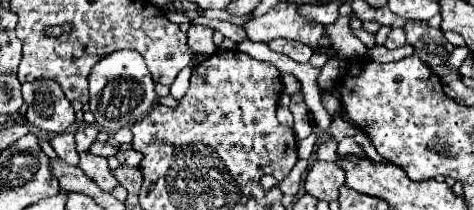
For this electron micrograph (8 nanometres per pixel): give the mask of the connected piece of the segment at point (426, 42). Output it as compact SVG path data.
M408 22L404 26L406 42L414 46L414 52L430 66L448 62L454 46L444 38L440 28L430 28L426 22Z

